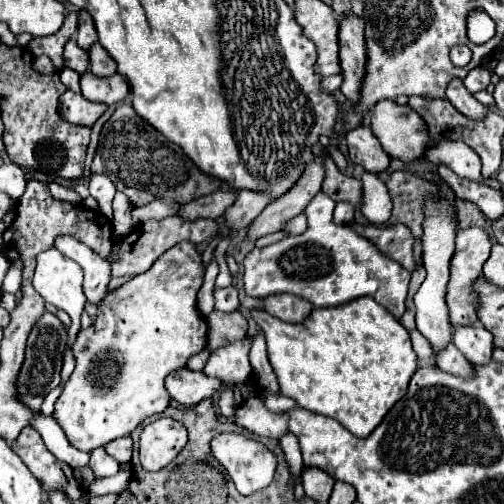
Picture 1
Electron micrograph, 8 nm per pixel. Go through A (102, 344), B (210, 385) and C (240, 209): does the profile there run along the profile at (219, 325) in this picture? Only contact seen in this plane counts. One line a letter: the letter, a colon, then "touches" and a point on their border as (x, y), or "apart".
A: touches (207, 332)
B: apart
C: apart

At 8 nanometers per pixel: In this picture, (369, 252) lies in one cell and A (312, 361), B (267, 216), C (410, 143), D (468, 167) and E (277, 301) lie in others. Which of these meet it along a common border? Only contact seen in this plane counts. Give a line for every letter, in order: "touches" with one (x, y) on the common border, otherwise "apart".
A: touches (357, 298)
B: touches (310, 200)
C: apart
D: apart
E: touches (292, 294)

